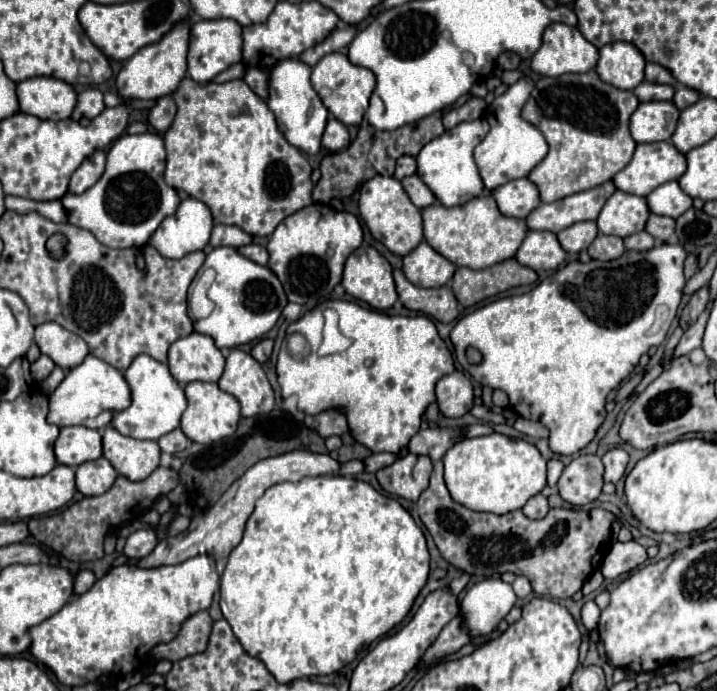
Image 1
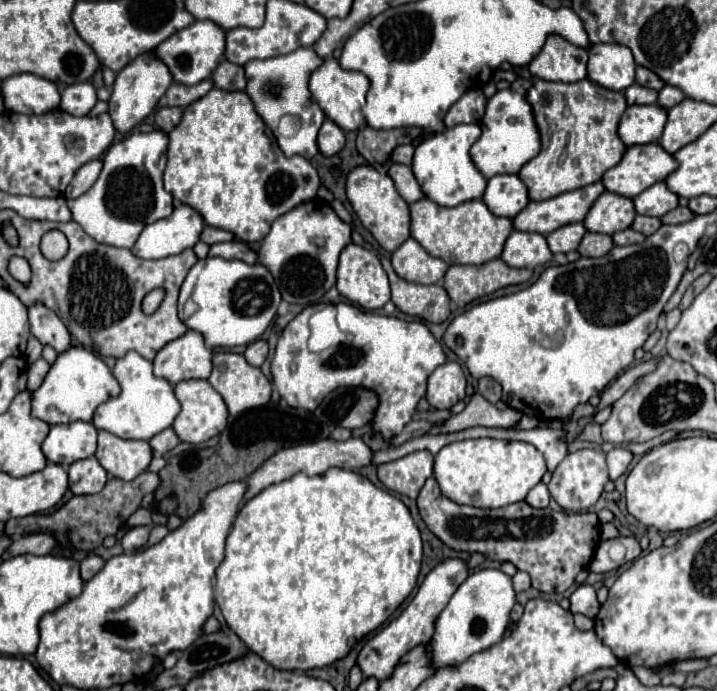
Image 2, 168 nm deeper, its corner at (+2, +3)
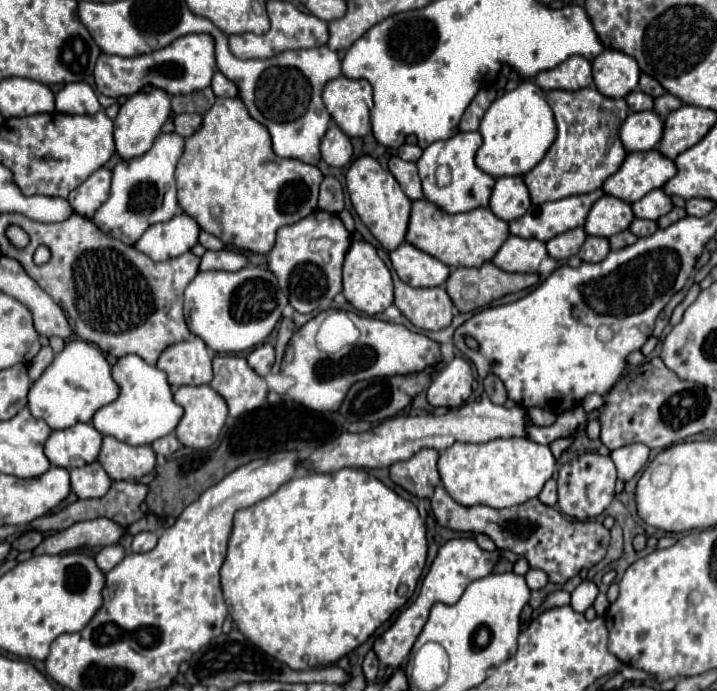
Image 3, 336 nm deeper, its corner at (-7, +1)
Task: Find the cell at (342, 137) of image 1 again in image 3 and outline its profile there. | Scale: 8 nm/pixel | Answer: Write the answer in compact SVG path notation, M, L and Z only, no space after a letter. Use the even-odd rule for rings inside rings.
M331 123L331 127L327 129L321 141L321 157L333 167L343 167L351 161L351 155L353 155L353 147L349 137L337 125Z

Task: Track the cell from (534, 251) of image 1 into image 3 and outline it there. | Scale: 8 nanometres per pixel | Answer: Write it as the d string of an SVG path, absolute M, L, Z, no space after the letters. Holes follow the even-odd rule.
M511 235L493 257L493 263L509 273L535 273L545 257L549 257L549 253L543 241Z

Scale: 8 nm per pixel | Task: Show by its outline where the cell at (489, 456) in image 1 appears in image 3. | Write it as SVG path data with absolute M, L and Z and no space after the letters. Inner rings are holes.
M525 437L493 439L487 443L455 443L439 455L439 475L447 493L461 505L487 505L493 509L517 507L537 497L555 471L547 445Z

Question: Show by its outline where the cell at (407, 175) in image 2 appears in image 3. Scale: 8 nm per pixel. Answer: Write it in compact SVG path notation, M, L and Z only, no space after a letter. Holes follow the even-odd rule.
M391 157L391 159L389 159L389 171L391 171L393 177L399 181L399 185L403 187L403 193L405 193L411 201L417 201L417 199L423 199L423 197L425 197L415 163L403 161L403 159L399 159L399 157Z

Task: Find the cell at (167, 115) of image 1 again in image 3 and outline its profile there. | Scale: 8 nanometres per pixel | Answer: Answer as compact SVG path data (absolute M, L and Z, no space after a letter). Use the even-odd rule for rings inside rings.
M181 113L173 117L173 125L175 125L175 133L181 137L191 137L199 127L201 127L203 117L197 113Z

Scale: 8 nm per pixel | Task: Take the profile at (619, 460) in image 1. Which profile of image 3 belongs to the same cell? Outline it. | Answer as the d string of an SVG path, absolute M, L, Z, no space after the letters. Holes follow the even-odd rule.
M643 443L625 445L625 447L615 449L611 453L611 459L613 459L615 467L617 467L617 477L621 481L629 481L647 463L647 459L649 459L649 447L643 445Z

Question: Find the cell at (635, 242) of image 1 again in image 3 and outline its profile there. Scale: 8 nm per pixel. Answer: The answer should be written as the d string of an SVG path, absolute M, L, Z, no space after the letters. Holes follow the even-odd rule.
M621 231L621 233L617 233L617 235L613 235L613 237L609 239L613 251L623 249L623 247L627 247L627 245L633 245L635 241L637 241L637 237L635 237L631 231Z

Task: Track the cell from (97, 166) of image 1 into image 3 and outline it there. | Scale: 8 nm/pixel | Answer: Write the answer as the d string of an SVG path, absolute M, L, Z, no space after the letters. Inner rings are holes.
M107 167L97 169L93 175L89 175L87 181L83 181L77 189L69 193L69 203L75 209L75 213L81 213L83 217L93 217L93 213L105 203L109 195L111 185L111 171Z

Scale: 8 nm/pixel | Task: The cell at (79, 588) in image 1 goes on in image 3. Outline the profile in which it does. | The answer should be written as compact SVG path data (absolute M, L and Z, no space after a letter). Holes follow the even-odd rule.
M109 545L103 547L97 555L95 555L95 563L103 573L109 573L121 559L125 557L125 551L121 545Z

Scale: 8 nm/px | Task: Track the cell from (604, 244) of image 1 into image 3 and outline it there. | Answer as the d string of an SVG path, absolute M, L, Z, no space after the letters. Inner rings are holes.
M587 237L585 245L579 251L579 257L583 261L591 261L591 263L599 263L607 257L607 253L611 251L609 247L609 239L605 237Z

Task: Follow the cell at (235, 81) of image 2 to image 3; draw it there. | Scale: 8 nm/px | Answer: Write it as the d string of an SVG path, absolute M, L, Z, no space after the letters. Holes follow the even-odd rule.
M221 71L215 73L211 87L213 87L213 91L215 91L217 97L239 97L237 85L233 81L229 81Z

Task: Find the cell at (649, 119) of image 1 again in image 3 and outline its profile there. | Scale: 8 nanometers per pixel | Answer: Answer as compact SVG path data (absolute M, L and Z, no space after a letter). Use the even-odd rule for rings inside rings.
M655 111L631 113L625 119L619 135L629 153L655 149L663 137L663 119Z

